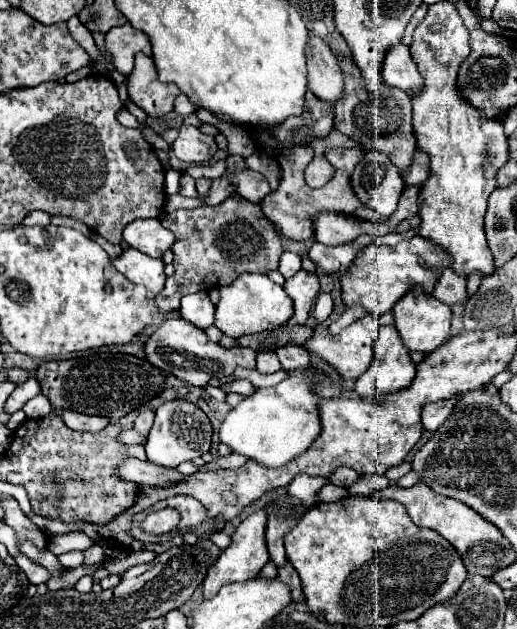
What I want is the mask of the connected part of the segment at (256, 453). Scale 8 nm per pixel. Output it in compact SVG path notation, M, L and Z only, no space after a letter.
M314 369L292 371L282 383L258 389L252 397L236 405L220 425L220 441L234 453L240 453L260 465L280 467L306 451L320 433L318 397L310 389L310 373Z

